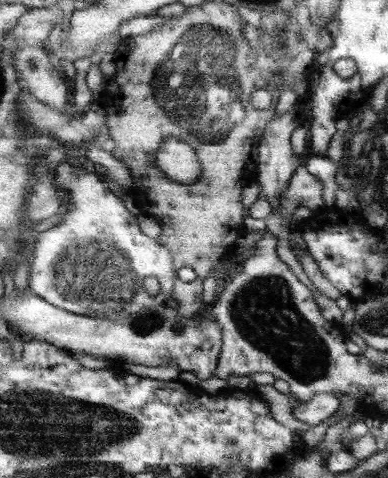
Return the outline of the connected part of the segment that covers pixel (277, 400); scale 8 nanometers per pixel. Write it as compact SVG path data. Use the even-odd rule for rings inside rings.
M257 385L257 388L264 398L267 398L271 402L271 412L275 416L275 420L284 425L285 427L291 428L302 435L310 428L310 425L306 422L298 420L293 414L293 408L291 407L291 396L283 394L275 385Z

